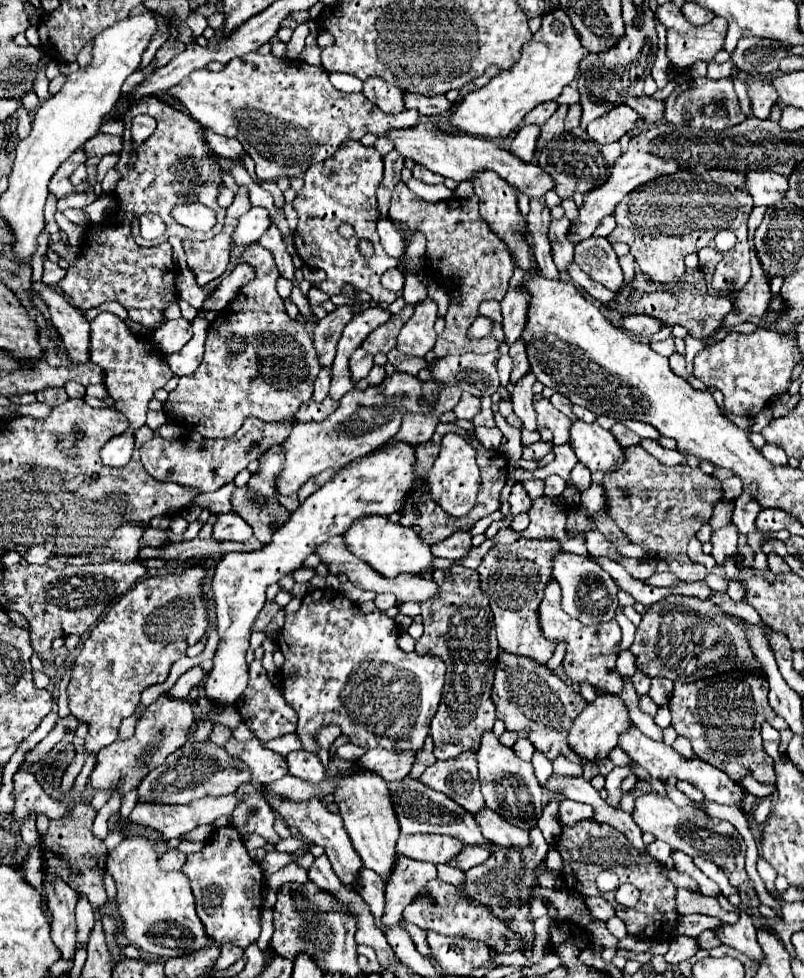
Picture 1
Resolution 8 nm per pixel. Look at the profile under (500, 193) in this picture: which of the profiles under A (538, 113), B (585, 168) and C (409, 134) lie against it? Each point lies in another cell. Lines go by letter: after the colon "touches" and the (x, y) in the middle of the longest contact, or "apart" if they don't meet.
A: apart
B: apart
C: touches (498, 175)

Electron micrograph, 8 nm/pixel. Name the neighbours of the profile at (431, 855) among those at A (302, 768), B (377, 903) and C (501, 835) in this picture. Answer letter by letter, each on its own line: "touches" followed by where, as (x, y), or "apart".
A: apart
B: apart
C: apart

